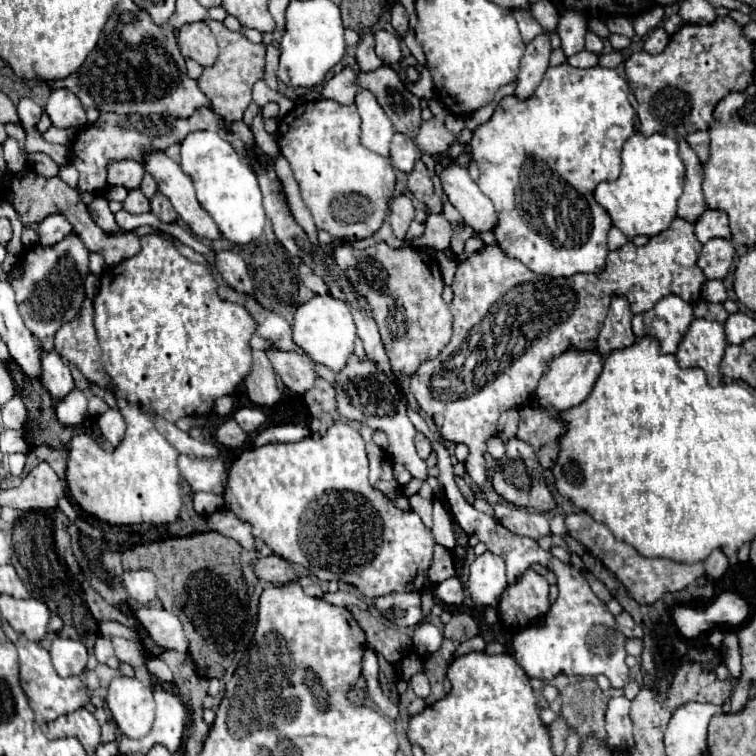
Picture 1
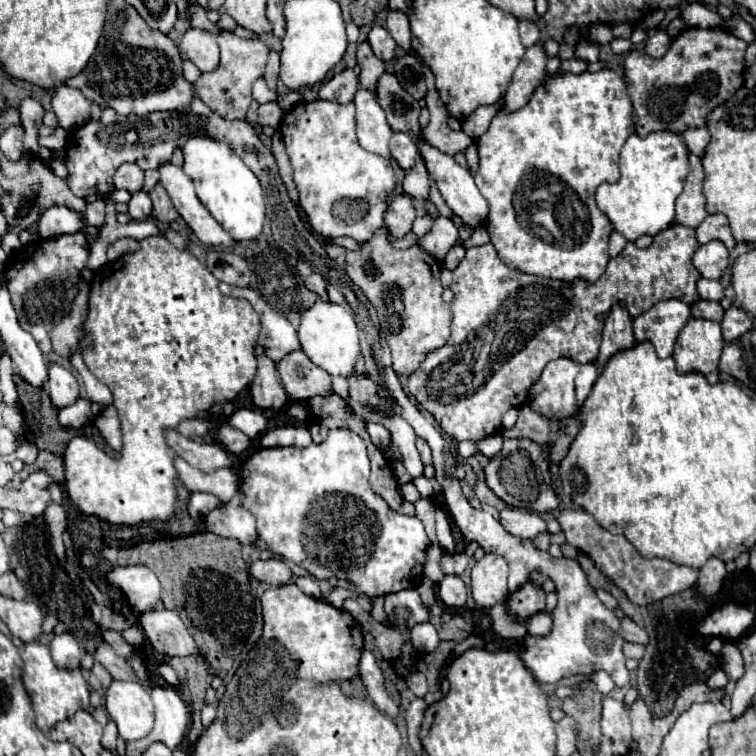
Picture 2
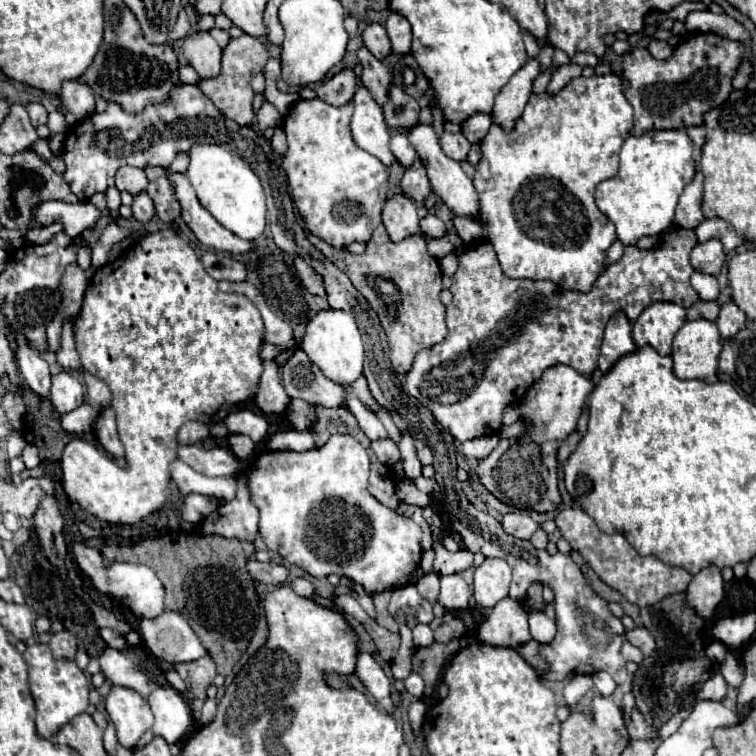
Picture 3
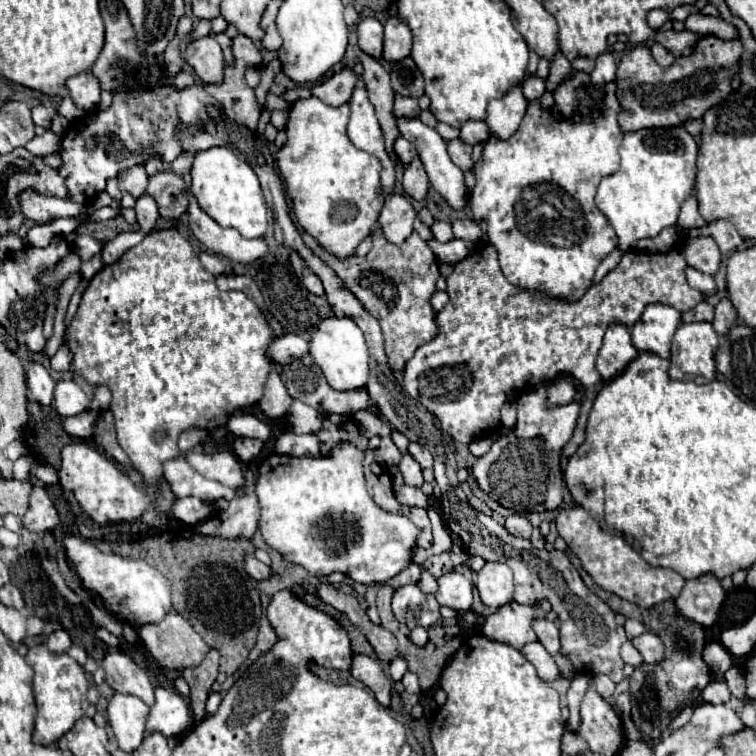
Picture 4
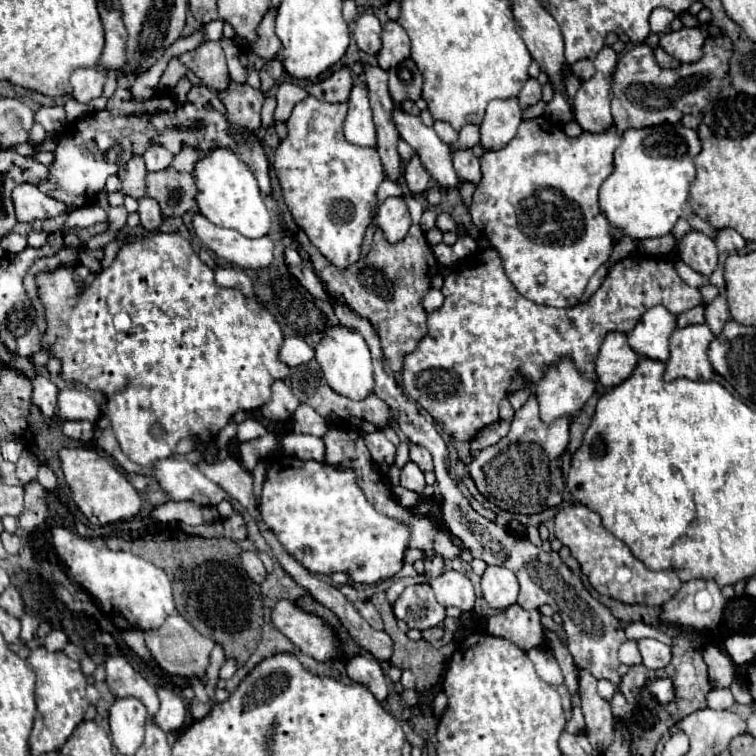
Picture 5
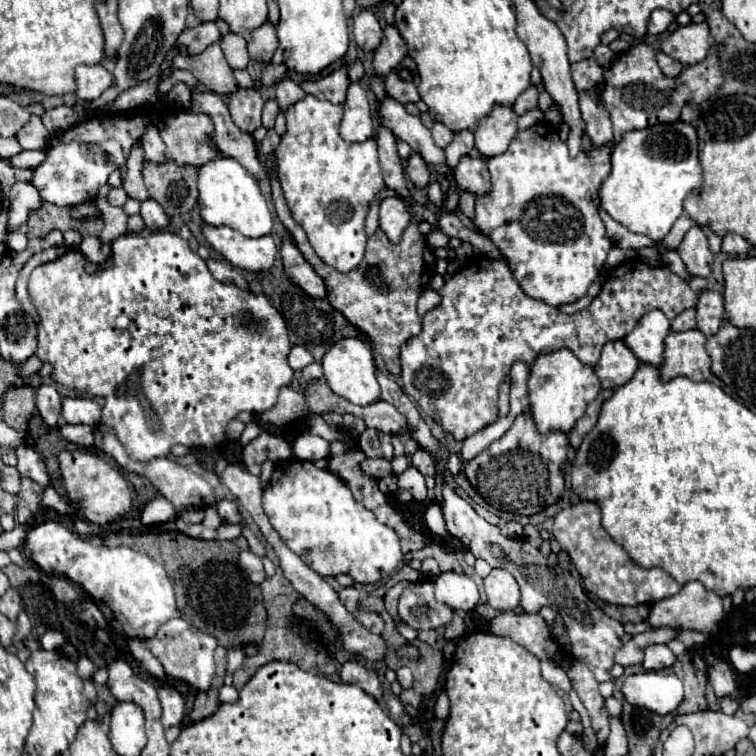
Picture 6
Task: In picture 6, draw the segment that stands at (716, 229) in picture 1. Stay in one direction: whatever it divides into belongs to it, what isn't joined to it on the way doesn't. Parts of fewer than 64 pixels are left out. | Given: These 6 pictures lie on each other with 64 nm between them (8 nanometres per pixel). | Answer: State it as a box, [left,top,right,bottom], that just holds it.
[722,234,752,258]

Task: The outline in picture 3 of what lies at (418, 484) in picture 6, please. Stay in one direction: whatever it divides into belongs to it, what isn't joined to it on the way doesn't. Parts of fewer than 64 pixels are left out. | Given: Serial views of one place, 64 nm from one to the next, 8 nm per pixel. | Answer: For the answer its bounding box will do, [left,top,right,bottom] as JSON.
[400,434,422,480]

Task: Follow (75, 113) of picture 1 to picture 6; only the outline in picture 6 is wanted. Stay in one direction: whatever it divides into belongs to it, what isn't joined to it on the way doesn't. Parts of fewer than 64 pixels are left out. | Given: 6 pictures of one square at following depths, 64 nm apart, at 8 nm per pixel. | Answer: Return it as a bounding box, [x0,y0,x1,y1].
[76,66,112,100]

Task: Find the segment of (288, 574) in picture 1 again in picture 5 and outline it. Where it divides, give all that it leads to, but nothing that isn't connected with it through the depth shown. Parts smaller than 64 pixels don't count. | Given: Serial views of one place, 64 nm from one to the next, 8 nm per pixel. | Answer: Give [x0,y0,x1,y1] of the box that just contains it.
[242,552,266,582]

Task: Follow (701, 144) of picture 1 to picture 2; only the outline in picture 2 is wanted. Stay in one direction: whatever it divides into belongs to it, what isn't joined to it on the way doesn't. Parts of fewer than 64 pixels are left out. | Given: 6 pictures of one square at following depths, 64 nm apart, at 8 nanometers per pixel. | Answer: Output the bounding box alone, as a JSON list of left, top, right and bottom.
[682,128,710,156]

